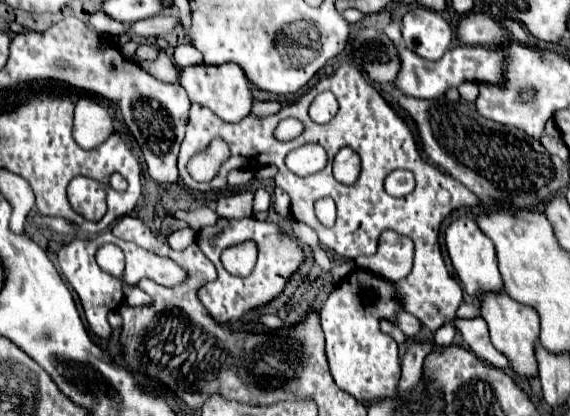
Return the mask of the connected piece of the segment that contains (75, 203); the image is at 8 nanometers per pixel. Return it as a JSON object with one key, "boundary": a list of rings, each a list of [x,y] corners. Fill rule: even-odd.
{"boundary":[[[75,176],[67,188],[69,202],[75,212],[87,220],[101,220],[105,214],[105,186],[87,176]]]}

